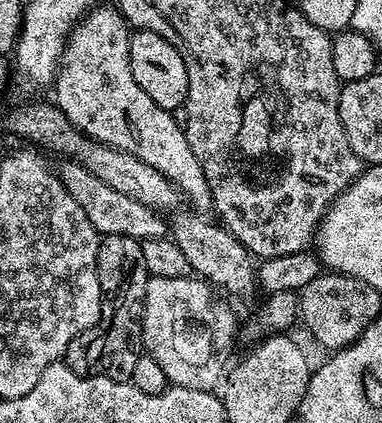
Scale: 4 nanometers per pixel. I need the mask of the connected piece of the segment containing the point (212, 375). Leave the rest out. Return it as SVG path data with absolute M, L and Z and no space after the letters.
M199 276L149 277L144 297L143 349L158 362L171 385L211 391L221 385L233 361L232 349L236 346L236 338L238 342L236 314L223 300Z

